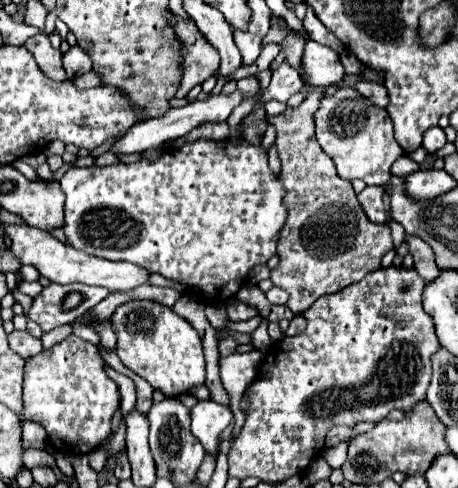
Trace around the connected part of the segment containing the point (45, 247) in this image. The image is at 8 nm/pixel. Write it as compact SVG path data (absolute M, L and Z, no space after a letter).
M3 224L5 234L11 238L11 250L17 258L21 258L23 264L33 264L41 276L49 278L51 282L57 284L71 284L71 282L83 282L83 284L93 284L93 286L103 286L109 288L111 292L127 292L129 288L137 288L137 284L147 282L149 272L143 268L137 268L135 264L129 262L111 262L111 260L101 260L97 256L89 256L87 252L79 252L73 246L67 246L53 238L47 232L37 232L37 228L25 228L19 224Z

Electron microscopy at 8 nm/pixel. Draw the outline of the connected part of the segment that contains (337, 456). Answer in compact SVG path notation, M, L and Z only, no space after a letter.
M341 442L335 448L323 448L323 458L327 460L327 464L331 464L331 468L339 468L345 462L347 456L347 442Z

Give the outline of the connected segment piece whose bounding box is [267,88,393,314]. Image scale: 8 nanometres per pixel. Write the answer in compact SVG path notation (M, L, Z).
M309 88L297 108L287 106L279 116L267 116L267 121L277 128L275 146L283 164L281 178L287 188L285 206L289 210L277 242L279 266L271 272L271 280L291 294L287 308L295 314L305 312L317 298L339 292L381 268L383 254L393 248L391 228L387 224L375 224L365 216L351 182L337 176L333 160L325 156L315 140L313 114L321 98L321 90Z

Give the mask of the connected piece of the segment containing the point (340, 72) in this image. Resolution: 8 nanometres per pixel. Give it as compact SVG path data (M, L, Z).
M307 40L305 44L303 68L305 68L305 84L315 88L339 84L345 76L345 68L339 60L339 54L313 40Z

